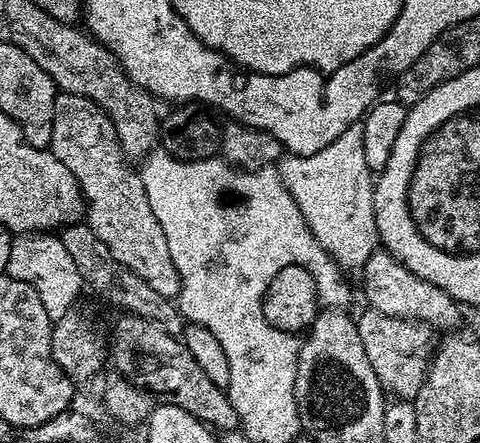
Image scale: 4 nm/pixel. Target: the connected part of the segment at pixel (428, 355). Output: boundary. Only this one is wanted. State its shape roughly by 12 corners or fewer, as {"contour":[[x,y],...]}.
{"contour":[[358,314],[370,368],[385,391],[416,399],[434,336],[420,322]]}

